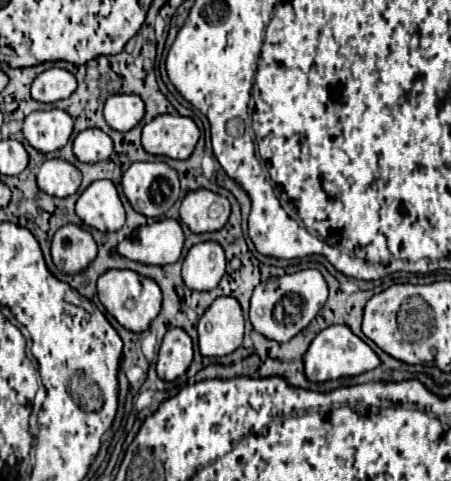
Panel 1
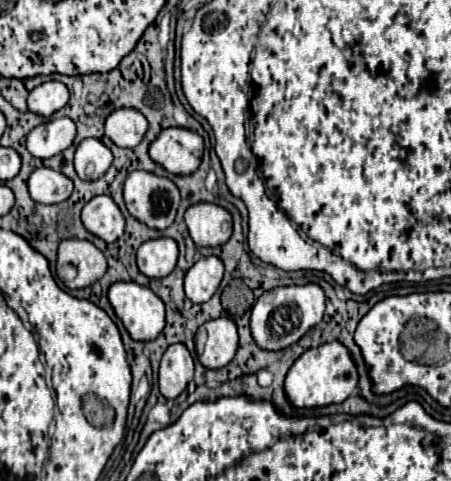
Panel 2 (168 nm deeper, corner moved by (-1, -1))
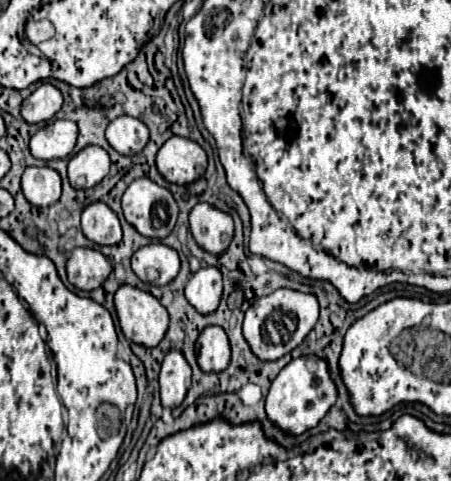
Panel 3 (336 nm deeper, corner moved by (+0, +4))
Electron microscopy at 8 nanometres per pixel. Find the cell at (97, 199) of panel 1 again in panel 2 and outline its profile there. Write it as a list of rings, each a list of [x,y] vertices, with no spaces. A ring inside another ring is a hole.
[[[108,194],[94,196],[82,208],[82,222],[94,236],[116,242],[124,234],[124,216]]]

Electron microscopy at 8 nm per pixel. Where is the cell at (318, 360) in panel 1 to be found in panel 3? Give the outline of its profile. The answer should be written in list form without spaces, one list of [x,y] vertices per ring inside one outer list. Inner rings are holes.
[[[299,357],[293,359],[289,365],[283,367],[283,371],[275,377],[271,383],[271,389],[265,397],[265,413],[269,421],[279,427],[287,435],[301,435],[309,429],[313,429],[325,413],[333,407],[337,401],[337,389],[335,383],[329,377],[327,363],[317,357]]]

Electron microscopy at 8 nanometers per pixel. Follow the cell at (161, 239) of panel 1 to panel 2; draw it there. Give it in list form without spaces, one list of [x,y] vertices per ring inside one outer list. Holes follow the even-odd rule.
[[[162,236],[144,242],[136,252],[138,268],[148,278],[168,276],[178,260],[178,244],[174,238]]]

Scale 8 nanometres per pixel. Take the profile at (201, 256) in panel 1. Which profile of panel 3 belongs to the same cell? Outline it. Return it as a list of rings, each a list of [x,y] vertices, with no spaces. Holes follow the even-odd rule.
[[[203,267],[191,275],[189,283],[185,285],[187,301],[203,315],[215,313],[223,295],[223,281],[221,271],[217,267]]]

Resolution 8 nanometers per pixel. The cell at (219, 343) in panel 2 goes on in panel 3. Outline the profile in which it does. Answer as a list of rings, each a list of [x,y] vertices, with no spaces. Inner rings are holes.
[[[207,327],[197,339],[197,363],[205,373],[219,373],[231,361],[231,347],[221,327]]]

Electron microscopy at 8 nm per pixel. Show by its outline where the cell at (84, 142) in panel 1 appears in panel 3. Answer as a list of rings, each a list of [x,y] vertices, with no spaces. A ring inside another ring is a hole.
[[[89,145],[81,149],[75,157],[71,157],[67,169],[69,183],[73,185],[73,189],[91,189],[107,177],[109,165],[109,155],[101,147]]]

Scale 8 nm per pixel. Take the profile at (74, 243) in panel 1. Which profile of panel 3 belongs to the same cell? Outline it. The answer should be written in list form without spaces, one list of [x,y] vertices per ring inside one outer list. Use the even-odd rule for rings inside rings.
[[[73,249],[67,261],[67,279],[79,291],[93,291],[109,277],[113,265],[109,259],[95,249]]]

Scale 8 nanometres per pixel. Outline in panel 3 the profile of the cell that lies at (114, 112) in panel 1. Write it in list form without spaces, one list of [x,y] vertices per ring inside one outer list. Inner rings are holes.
[[[127,115],[111,121],[105,135],[109,145],[121,155],[137,155],[149,141],[147,125]]]

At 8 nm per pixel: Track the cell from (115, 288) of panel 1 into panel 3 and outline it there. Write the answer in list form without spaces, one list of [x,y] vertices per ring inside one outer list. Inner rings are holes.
[[[121,285],[115,293],[115,309],[123,335],[143,347],[157,347],[169,327],[167,309],[145,291]]]

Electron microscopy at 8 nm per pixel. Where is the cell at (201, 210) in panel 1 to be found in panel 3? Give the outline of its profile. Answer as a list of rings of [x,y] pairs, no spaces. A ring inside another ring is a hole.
[[[197,203],[193,207],[189,225],[197,245],[211,255],[221,255],[233,239],[231,215],[211,207],[209,203]]]

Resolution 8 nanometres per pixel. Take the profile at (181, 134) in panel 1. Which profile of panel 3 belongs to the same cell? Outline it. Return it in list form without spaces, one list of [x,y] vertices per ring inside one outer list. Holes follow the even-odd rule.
[[[175,135],[159,149],[157,169],[169,183],[191,185],[203,177],[207,155],[195,141]]]

